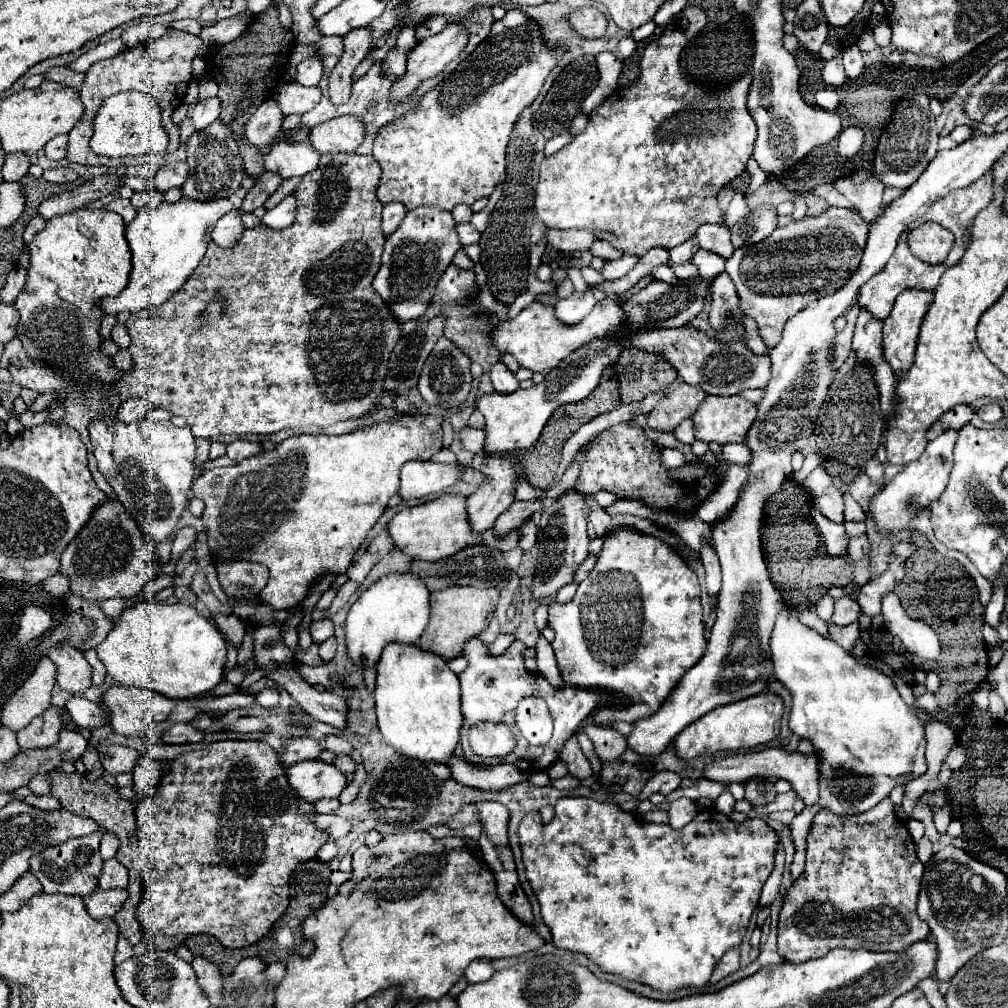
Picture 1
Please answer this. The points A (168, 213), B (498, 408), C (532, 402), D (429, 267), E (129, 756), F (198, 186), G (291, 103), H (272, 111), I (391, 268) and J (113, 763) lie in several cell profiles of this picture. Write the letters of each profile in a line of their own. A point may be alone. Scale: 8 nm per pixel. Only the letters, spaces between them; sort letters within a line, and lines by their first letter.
A
B C
D I
E J
F
G
H

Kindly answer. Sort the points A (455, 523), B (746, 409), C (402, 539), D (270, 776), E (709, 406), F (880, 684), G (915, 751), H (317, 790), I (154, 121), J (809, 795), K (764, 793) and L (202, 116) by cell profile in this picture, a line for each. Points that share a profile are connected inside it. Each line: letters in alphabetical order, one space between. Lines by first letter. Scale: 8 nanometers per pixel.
A C
B E
D
F G
H
I
J
K
L

